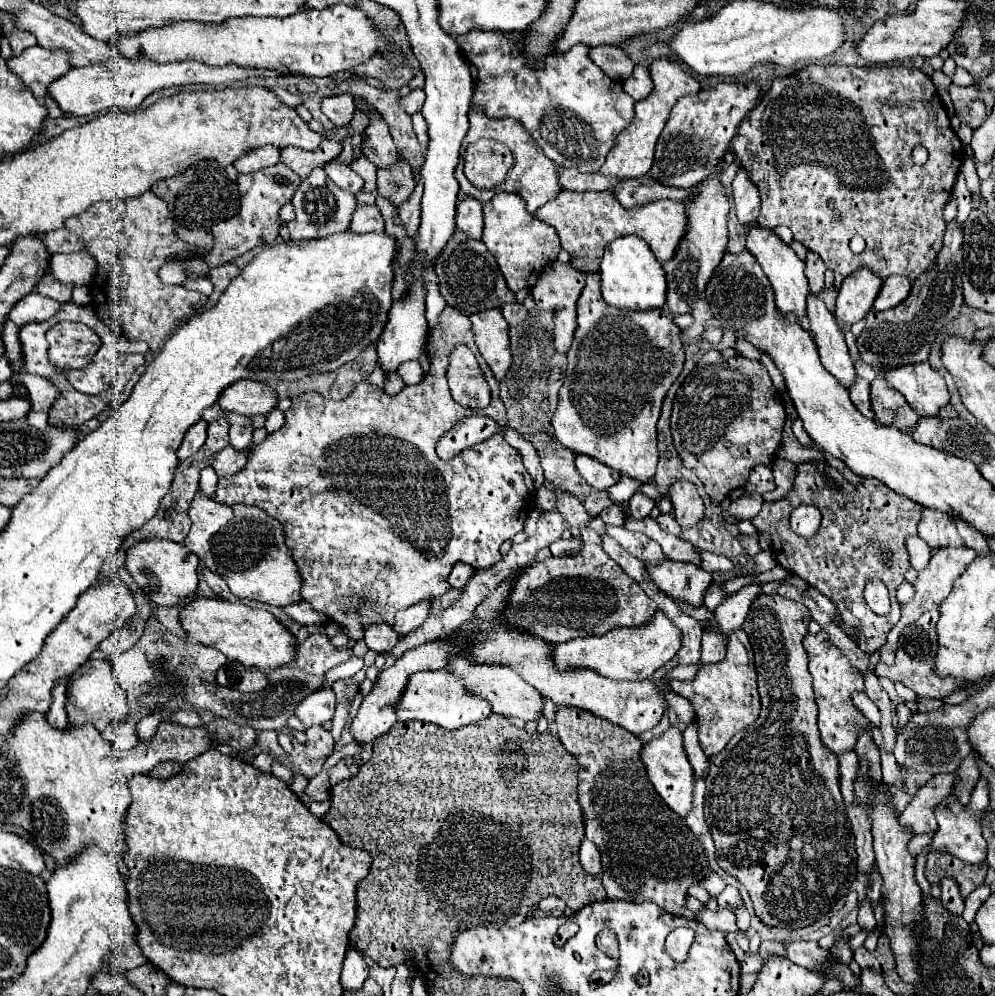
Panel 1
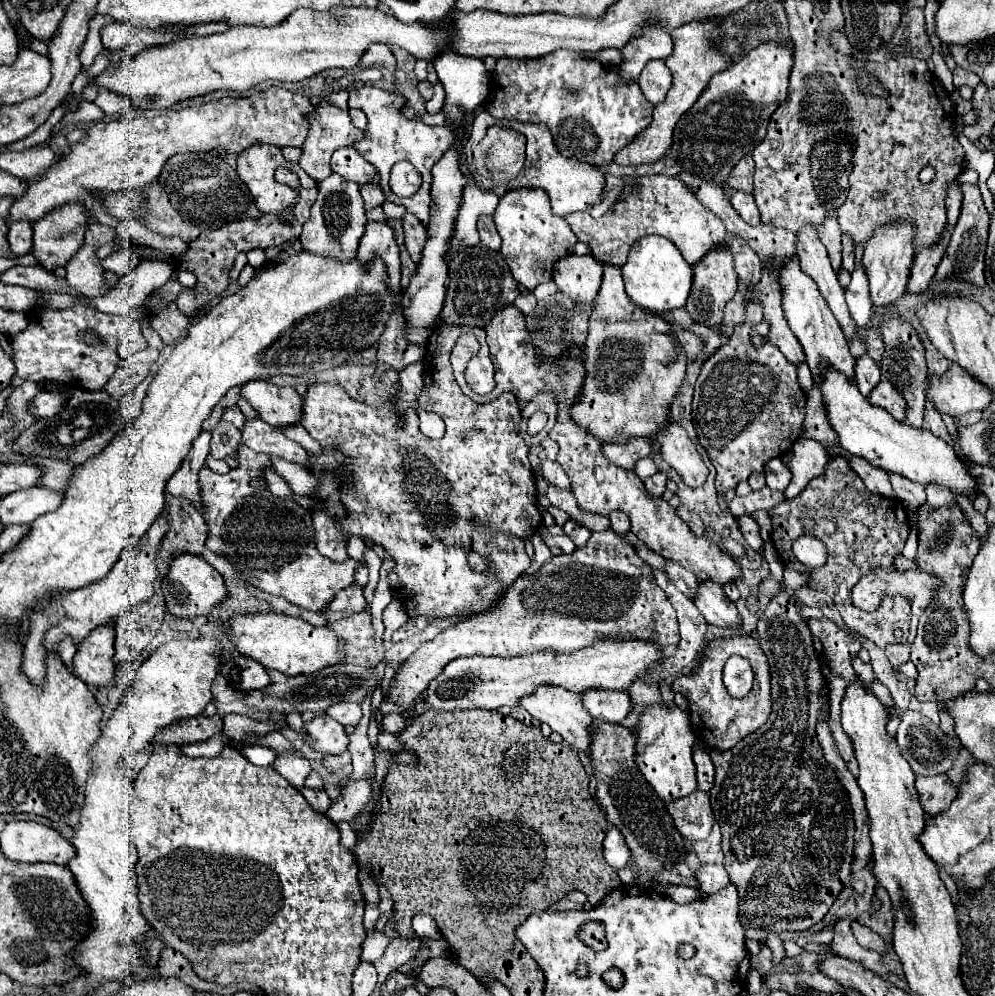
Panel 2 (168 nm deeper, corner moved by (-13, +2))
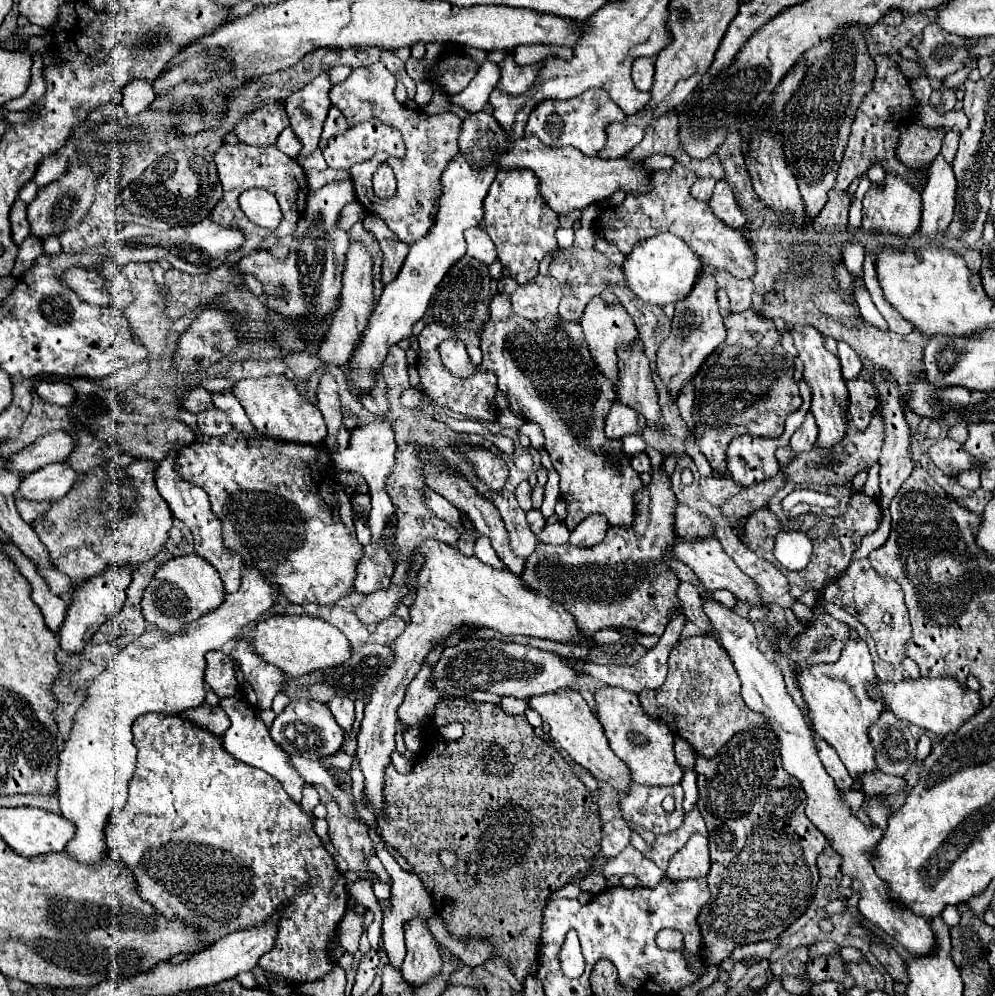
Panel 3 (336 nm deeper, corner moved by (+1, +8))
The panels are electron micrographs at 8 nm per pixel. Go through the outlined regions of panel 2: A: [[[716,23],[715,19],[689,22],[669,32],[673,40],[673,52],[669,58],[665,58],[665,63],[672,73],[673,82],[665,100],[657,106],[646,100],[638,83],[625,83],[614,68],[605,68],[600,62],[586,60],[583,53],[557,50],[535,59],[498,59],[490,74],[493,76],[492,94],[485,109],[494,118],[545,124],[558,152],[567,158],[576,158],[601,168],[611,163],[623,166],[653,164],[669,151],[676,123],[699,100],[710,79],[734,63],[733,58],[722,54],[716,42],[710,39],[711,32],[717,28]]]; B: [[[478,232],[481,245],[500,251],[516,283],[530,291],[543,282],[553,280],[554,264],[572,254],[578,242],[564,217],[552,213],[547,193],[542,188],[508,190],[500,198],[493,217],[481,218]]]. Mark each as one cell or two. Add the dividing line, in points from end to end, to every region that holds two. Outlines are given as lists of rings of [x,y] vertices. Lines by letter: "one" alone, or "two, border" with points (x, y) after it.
A: two, border (655, 106), (650, 123), (613, 157), (612, 162)
B: two, border (493, 217), (497, 234), (501, 239), (500, 250)

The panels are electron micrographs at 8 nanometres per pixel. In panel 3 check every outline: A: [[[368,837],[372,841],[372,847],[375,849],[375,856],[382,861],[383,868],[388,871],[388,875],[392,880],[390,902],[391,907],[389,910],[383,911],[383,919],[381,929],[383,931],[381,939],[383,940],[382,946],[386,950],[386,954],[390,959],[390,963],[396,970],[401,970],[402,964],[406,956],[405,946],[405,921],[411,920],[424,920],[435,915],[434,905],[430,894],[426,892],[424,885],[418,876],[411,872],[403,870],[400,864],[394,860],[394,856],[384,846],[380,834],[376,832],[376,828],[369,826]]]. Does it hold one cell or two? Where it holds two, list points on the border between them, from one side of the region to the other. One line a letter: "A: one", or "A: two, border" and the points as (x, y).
A: one

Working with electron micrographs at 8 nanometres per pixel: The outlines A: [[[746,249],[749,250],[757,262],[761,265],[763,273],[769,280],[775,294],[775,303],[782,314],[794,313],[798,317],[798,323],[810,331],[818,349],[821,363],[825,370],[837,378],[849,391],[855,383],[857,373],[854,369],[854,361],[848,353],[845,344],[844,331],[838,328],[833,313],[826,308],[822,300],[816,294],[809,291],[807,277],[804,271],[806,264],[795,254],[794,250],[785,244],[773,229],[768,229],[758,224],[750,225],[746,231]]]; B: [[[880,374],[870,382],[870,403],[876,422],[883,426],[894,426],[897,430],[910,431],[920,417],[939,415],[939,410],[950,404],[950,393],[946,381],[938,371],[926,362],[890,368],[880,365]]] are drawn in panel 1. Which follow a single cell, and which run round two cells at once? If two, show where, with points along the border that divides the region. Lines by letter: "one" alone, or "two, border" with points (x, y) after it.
A: two, border (810, 293), (805, 299), (805, 313), (810, 330)
B: two, border (880, 373), (881, 377), (904, 398), (919, 417)

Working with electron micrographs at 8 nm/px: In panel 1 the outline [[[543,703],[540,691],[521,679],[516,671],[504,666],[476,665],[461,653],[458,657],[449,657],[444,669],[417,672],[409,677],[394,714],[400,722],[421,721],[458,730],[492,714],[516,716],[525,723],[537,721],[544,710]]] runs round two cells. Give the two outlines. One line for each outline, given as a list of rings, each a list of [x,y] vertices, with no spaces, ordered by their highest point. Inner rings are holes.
[[[461,653],[458,657],[449,657],[444,669],[463,681],[464,688],[469,695],[476,695],[476,698],[488,702],[494,715],[516,716],[526,723],[532,720],[537,721],[544,710],[544,696],[540,694],[540,691],[537,691],[536,687],[530,686],[525,679],[521,679],[520,675],[509,667],[476,665]]]
[[[447,669],[422,671],[408,678],[405,688],[397,704],[394,714],[398,721],[421,721],[435,724],[447,730],[458,730],[469,726],[492,715],[491,707],[484,699],[469,695],[464,688],[464,683]]]

